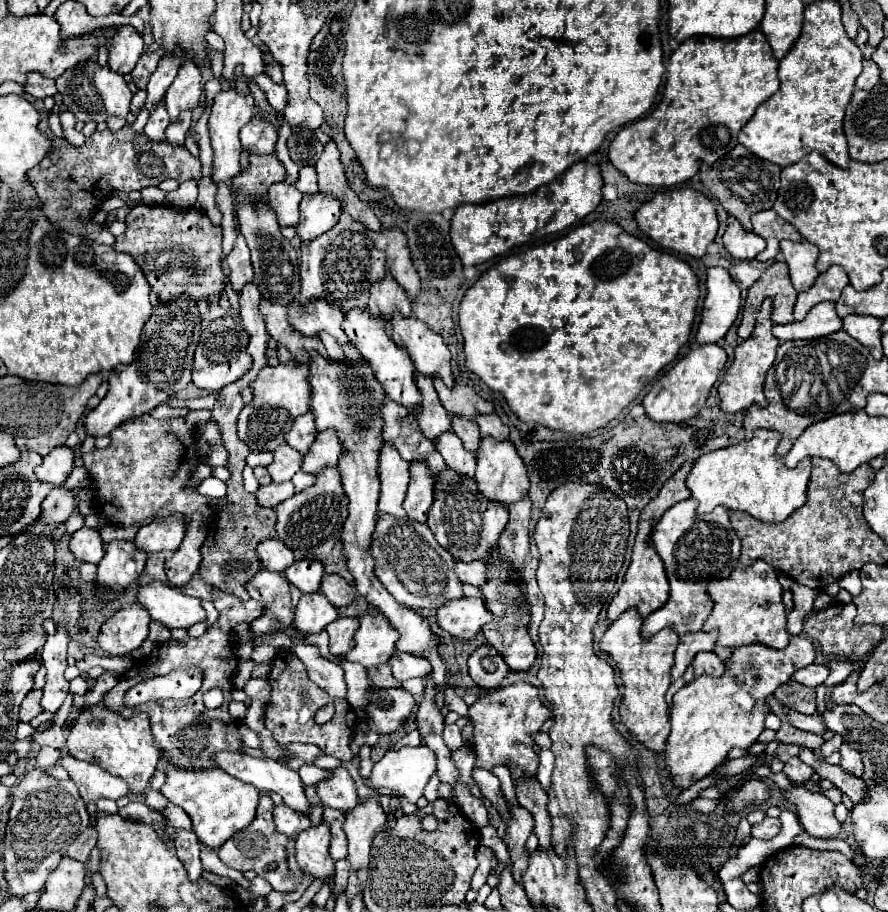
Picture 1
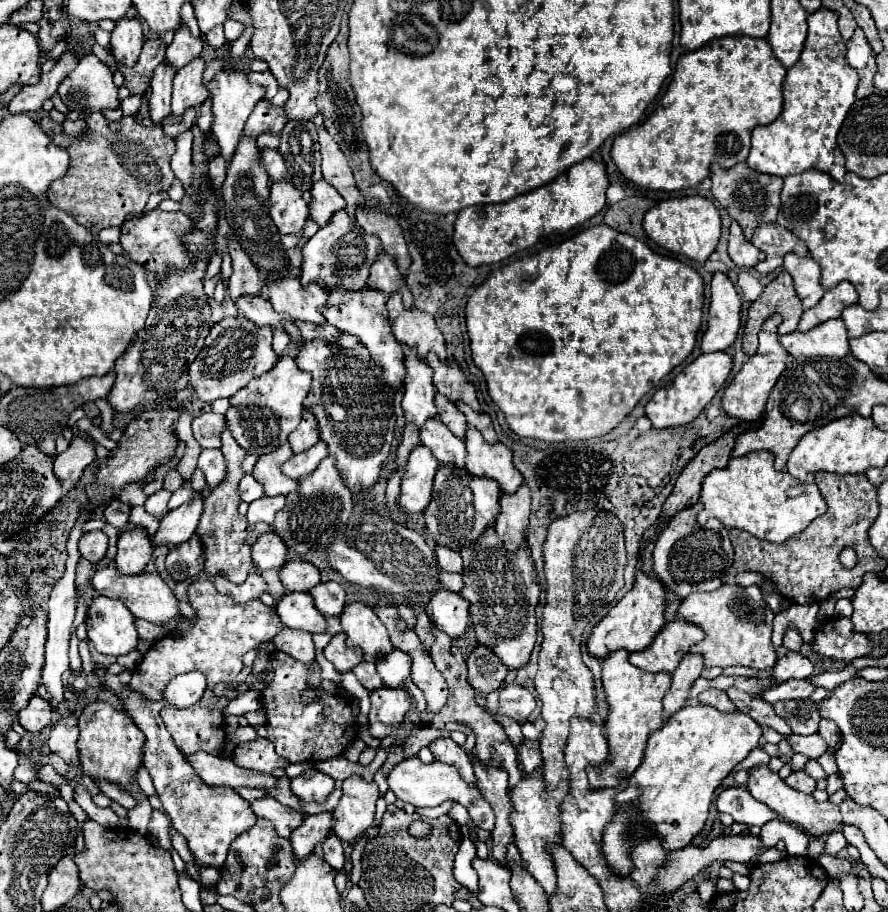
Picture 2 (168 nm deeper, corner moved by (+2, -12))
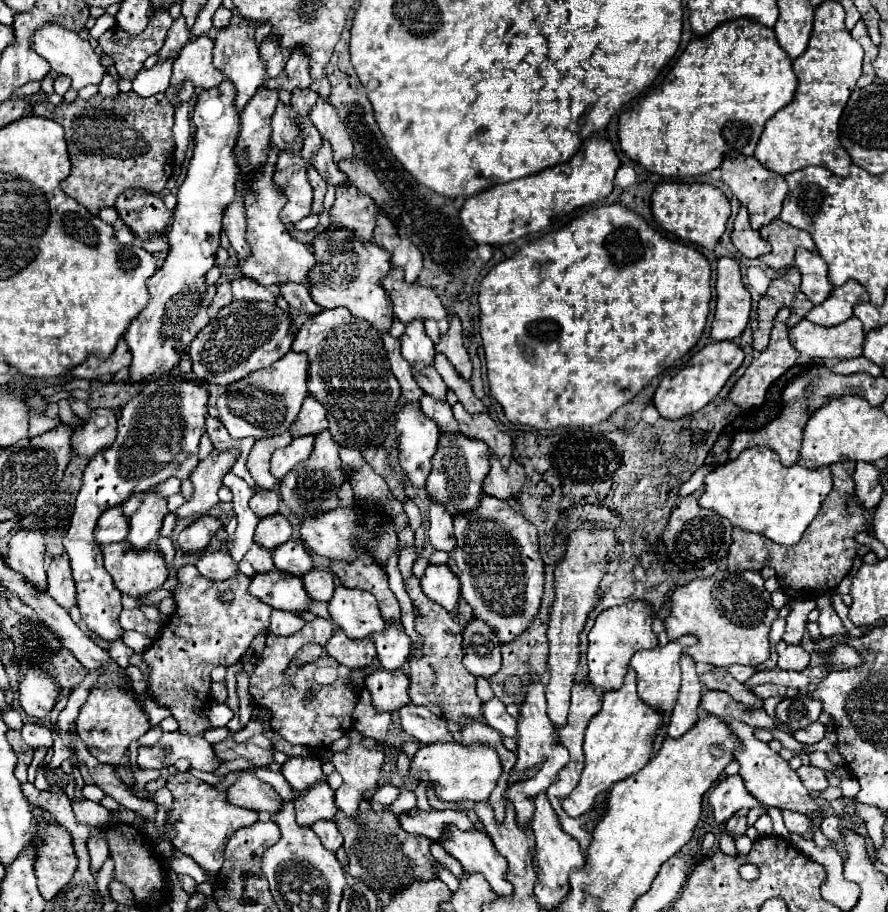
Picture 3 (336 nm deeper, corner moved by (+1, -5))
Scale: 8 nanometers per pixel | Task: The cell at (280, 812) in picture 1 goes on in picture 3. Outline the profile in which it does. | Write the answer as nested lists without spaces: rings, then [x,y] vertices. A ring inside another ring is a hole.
[[[243,771],[239,779],[227,789],[227,801],[265,815],[273,815],[281,807],[279,793],[249,771]]]

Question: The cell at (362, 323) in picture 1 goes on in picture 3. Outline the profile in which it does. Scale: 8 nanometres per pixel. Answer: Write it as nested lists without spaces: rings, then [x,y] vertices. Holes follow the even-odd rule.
[[[325,229],[315,235],[311,241],[315,255],[315,271],[311,271],[311,297],[317,305],[331,307],[347,307],[355,317],[369,321],[379,333],[391,329],[393,309],[391,299],[381,285],[381,277],[385,277],[391,269],[389,251],[379,247],[373,241],[361,241],[349,229]]]

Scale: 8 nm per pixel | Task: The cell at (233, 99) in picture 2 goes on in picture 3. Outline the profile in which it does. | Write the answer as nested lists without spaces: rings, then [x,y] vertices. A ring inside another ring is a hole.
[[[233,15],[231,23],[227,27],[223,27],[223,31],[217,31],[215,37],[215,55],[213,55],[213,65],[227,77],[233,81],[235,89],[237,89],[237,111],[243,111],[243,107],[247,105],[247,101],[253,97],[253,93],[267,81],[267,73],[263,67],[263,61],[259,59],[259,47],[255,41],[255,23],[247,23],[247,19],[243,19],[241,15]]]

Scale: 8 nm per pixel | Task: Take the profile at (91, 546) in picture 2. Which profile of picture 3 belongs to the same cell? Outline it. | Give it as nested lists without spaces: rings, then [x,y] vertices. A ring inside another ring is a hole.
[[[121,505],[107,509],[99,517],[97,527],[95,527],[95,539],[101,545],[123,541],[127,537],[127,533],[129,533],[129,519],[125,517]]]

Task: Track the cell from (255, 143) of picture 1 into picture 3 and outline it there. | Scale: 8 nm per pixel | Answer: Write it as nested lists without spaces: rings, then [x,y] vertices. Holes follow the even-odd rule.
[[[291,51],[291,57],[283,69],[283,75],[279,79],[269,79],[265,85],[269,89],[287,89],[293,91],[295,87],[307,89],[313,83],[311,73],[309,73],[309,59],[303,55],[303,51]]]

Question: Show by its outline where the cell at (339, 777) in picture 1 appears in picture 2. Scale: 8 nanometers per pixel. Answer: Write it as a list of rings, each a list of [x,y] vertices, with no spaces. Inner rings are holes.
[[[310,770],[292,780],[292,792],[304,802],[326,802],[334,790],[334,780],[318,770]]]

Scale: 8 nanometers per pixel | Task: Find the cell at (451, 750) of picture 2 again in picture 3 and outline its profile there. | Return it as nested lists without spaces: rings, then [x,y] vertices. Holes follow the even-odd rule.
[[[413,703],[399,709],[403,729],[415,737],[419,743],[437,743],[437,741],[453,741],[445,721],[427,711],[427,707],[417,707]]]

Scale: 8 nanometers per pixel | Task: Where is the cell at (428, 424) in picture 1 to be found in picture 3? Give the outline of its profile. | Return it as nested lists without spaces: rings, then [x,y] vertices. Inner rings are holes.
[[[415,319],[405,325],[405,333],[401,335],[401,353],[411,365],[415,365],[415,363],[433,365],[435,345],[427,337],[427,333],[423,329],[423,321]]]

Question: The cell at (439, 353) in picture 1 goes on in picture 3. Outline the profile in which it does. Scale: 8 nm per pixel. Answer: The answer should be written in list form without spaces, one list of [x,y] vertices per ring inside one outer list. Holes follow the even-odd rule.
[[[393,267],[381,279],[381,285],[393,301],[393,313],[397,319],[403,323],[409,323],[413,319],[435,319],[439,323],[439,331],[447,331],[447,311],[441,299],[435,295],[435,289],[423,287],[419,283],[405,283],[401,267]]]

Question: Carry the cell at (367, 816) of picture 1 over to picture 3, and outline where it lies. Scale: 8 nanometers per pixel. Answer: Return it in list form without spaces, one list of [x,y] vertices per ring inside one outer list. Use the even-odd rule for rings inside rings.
[[[355,729],[349,731],[347,735],[349,735],[349,739],[351,739],[349,749],[343,751],[343,753],[335,753],[335,755],[331,757],[335,769],[337,769],[337,771],[341,773],[341,777],[343,777],[343,785],[335,791],[335,803],[337,803],[337,807],[339,807],[345,815],[355,815],[355,813],[357,813],[357,807],[359,807],[359,801],[363,799],[363,793],[377,787],[377,779],[379,779],[379,771],[381,771],[385,753],[383,753],[383,743],[377,741],[377,739],[365,737],[365,735],[361,735],[359,731],[355,731]]]

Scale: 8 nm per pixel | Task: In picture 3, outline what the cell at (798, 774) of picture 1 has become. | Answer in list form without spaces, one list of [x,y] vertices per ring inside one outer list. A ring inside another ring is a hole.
[[[799,767],[797,769],[797,773],[799,773],[799,777],[801,777],[801,781],[803,781],[803,785],[809,789],[809,791],[825,791],[827,787],[829,787],[829,783],[827,783],[827,773],[825,771],[821,771],[821,769],[817,769],[817,767]]]

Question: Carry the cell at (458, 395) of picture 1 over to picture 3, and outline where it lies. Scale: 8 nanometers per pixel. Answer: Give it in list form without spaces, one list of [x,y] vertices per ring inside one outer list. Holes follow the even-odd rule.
[[[453,315],[451,321],[449,321],[449,331],[445,335],[439,335],[439,339],[435,341],[435,347],[437,347],[439,353],[443,353],[453,363],[453,367],[457,369],[457,373],[463,379],[471,379],[471,369],[473,367],[471,367],[467,349],[463,345],[461,331],[463,331],[461,321],[459,321],[457,315]]]

